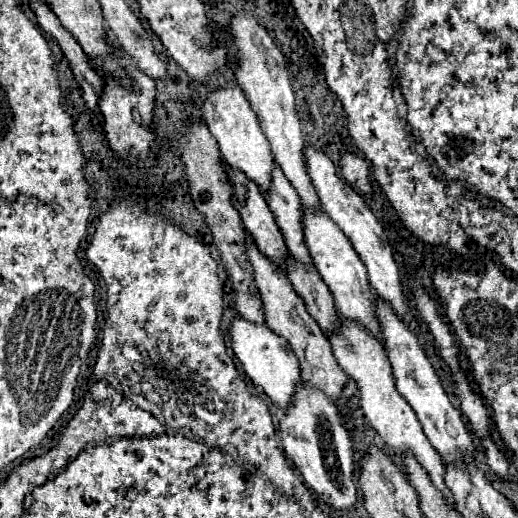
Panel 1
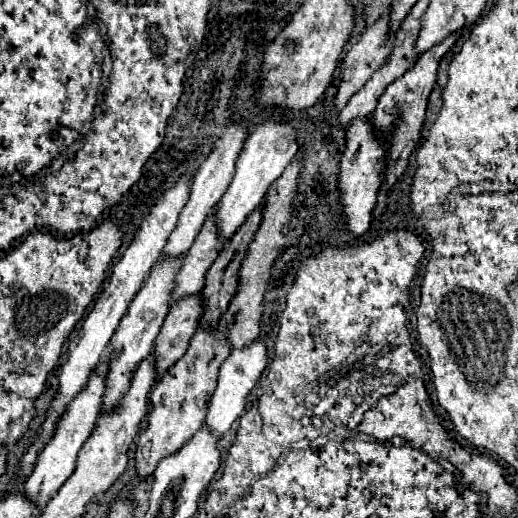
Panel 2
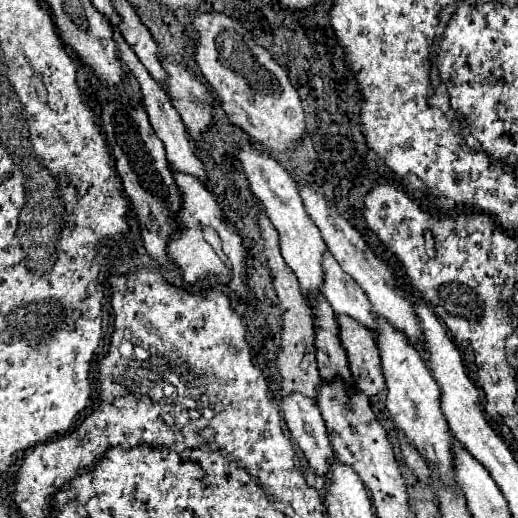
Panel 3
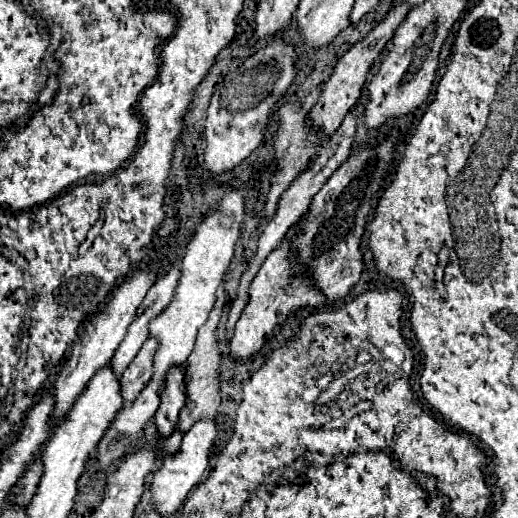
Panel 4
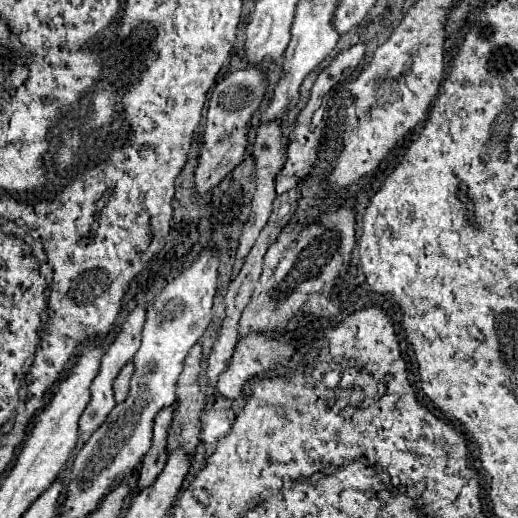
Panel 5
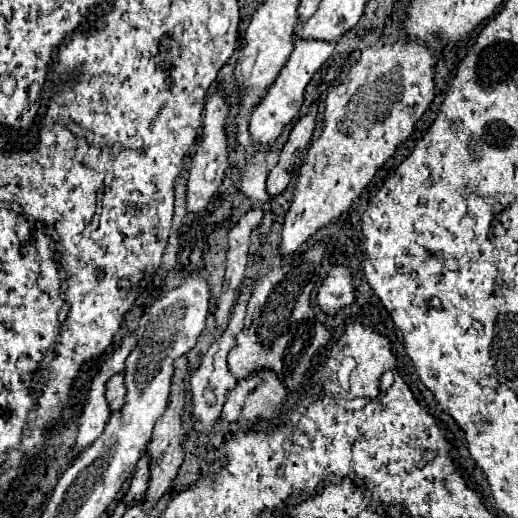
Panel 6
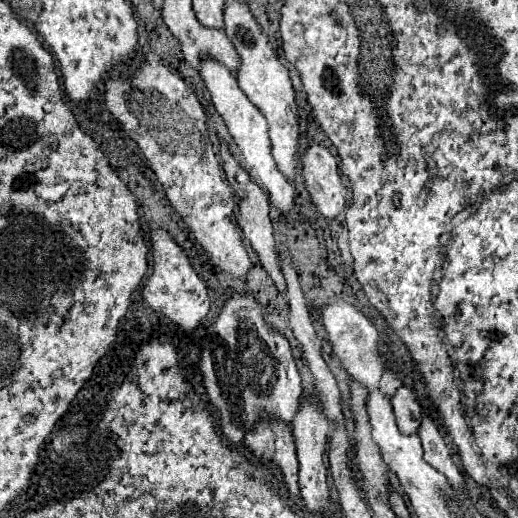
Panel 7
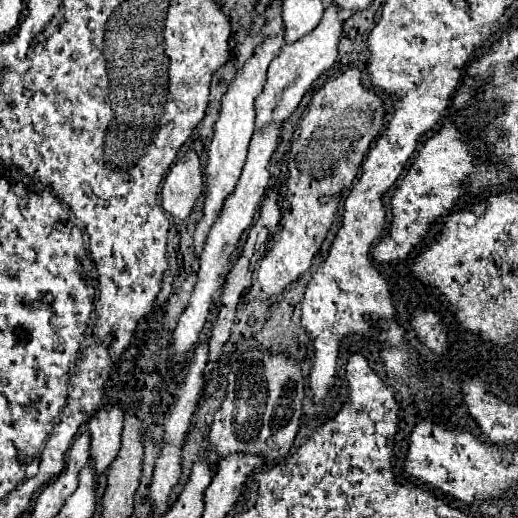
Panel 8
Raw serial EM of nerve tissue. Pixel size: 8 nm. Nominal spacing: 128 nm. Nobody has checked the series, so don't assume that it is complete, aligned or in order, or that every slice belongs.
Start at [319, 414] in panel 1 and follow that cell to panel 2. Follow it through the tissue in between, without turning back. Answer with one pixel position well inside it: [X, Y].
[179, 480]

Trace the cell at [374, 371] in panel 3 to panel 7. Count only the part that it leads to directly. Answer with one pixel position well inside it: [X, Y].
[407, 412]

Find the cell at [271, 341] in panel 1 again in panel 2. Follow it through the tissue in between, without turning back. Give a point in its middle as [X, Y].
[243, 370]

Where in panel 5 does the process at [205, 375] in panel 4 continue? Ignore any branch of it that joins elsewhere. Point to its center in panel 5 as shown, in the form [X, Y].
[185, 431]

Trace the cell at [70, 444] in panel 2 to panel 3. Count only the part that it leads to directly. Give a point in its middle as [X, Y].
[484, 502]

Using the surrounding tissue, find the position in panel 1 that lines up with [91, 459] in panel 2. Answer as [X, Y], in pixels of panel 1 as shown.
[426, 459]

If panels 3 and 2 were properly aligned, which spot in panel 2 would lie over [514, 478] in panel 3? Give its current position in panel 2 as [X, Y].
[3, 478]

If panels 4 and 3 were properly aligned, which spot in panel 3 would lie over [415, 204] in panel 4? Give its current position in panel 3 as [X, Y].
[102, 204]

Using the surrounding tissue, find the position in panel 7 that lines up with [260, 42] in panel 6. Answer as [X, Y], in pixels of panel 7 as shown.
[257, 42]

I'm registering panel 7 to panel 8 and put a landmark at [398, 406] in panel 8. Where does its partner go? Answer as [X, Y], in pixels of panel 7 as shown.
[119, 406]

